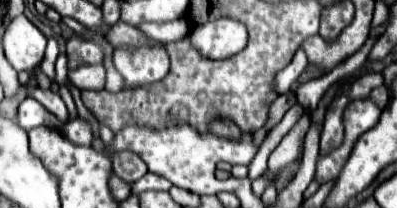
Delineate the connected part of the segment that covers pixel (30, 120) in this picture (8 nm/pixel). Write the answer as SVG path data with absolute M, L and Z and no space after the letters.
M32 98L25 99L19 105L17 123L25 131L29 131L29 129L33 129L37 125L49 125L49 127L55 127L55 129L61 127L61 123L57 121L57 117L51 111L47 111L41 103Z

